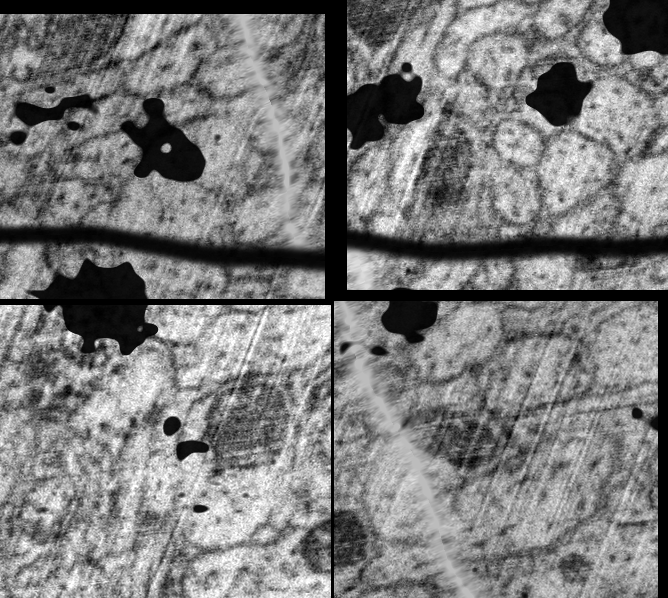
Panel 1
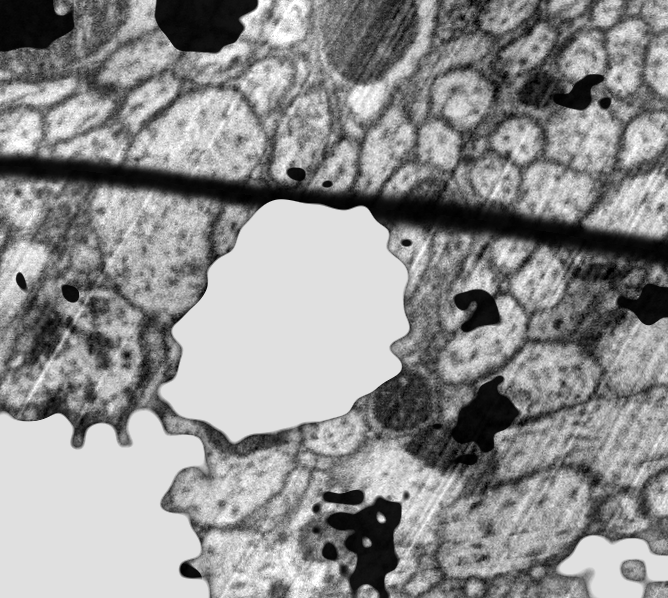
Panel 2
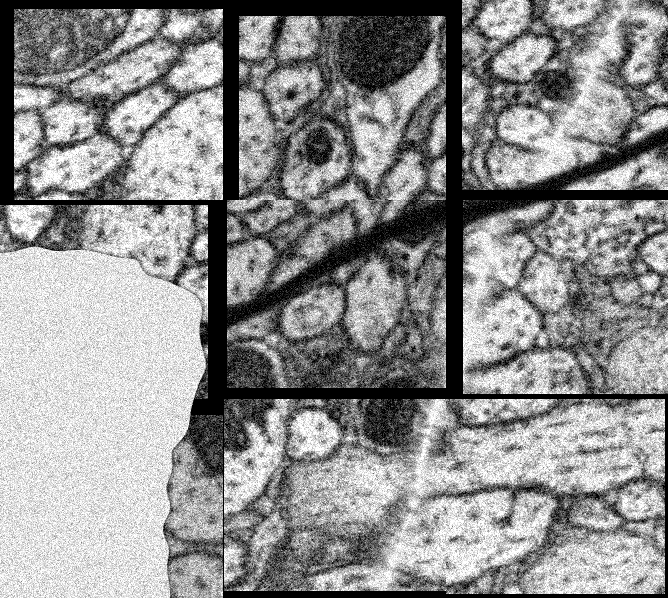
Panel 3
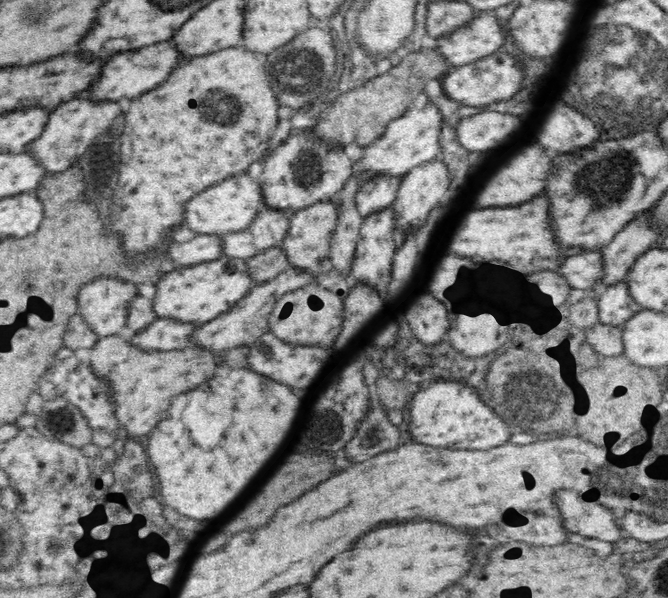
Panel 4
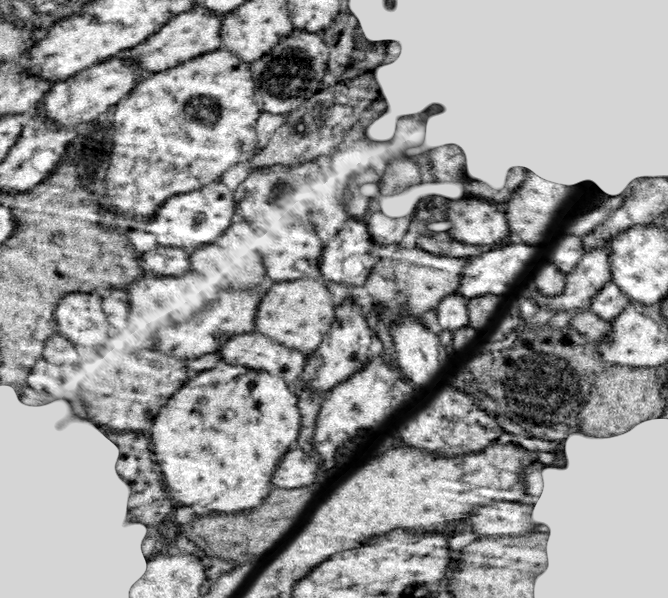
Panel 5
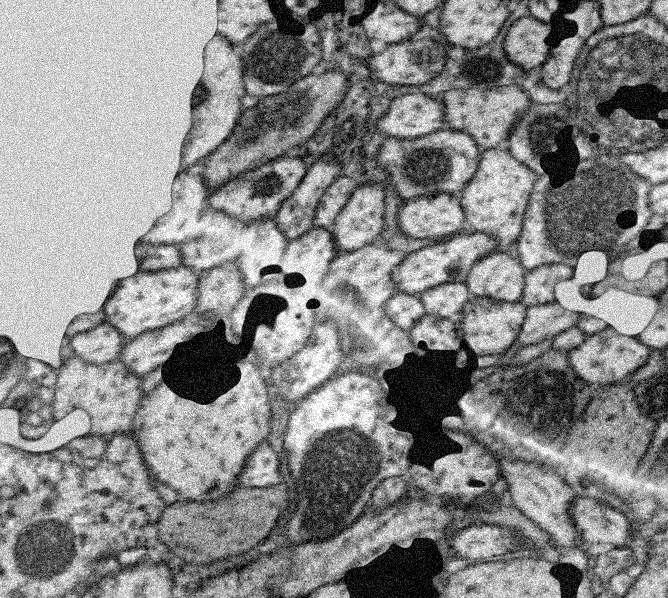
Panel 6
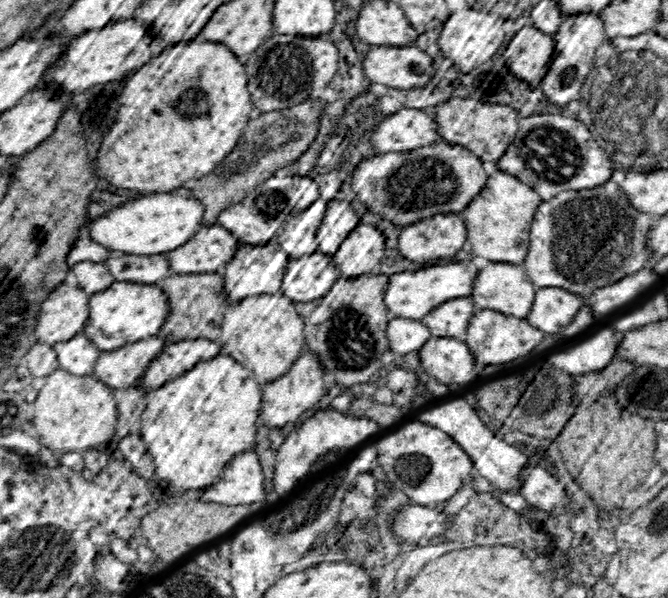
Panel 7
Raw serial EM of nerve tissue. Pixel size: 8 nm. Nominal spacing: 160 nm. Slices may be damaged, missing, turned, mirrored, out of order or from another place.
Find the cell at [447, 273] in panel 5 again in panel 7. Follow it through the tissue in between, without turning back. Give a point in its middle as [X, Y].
[350, 344]

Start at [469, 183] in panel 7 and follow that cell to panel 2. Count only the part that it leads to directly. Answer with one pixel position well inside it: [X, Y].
[495, 180]

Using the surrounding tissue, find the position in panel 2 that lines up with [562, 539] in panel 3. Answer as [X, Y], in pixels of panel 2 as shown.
[566, 545]

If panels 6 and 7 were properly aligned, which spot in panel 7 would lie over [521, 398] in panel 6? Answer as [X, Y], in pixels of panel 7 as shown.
[520, 386]

